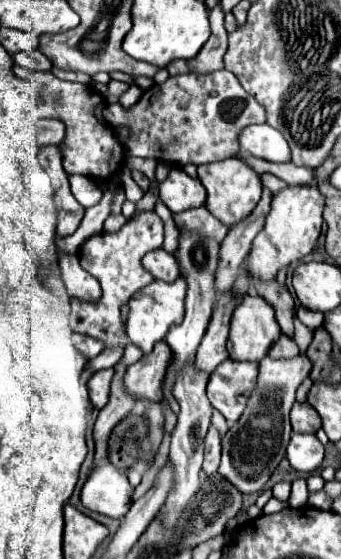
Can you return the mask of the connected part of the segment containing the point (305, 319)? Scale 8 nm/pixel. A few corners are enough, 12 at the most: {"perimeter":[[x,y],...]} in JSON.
{"perimeter":[[297,308],[297,316],[307,328],[317,330],[323,324],[321,312]]}

